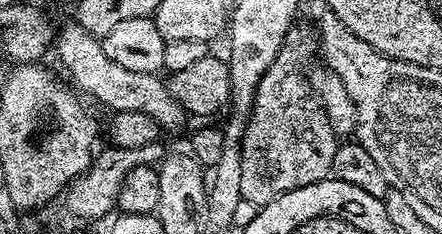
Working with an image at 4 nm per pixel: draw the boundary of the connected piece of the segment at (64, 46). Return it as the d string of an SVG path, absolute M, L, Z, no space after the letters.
M69 20L62 30L56 31L56 50L62 68L69 73L68 81L82 95L90 94L99 105L106 106L109 112L144 112L146 116L156 120L162 131L177 130L187 121L185 110L179 104L179 100L171 96L164 77L147 72L131 72L115 64L115 60L110 60L107 52L103 52L101 39L88 34L76 20Z

